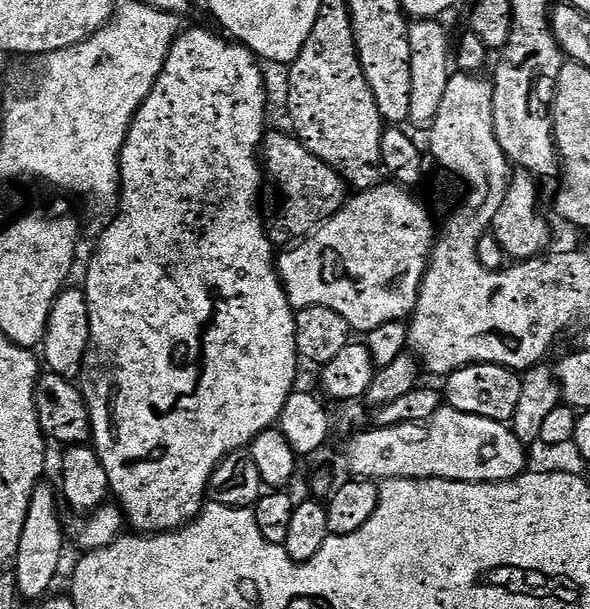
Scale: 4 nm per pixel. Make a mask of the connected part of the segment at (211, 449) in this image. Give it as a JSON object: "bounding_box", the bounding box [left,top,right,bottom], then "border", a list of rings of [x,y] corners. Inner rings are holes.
{"bounding_box":[78,29,298,535],"border":[[[188,29],[179,34],[176,40],[172,42],[172,49],[168,53],[166,63],[162,67],[162,71],[158,75],[158,79],[154,83],[154,87],[150,91],[150,95],[142,103],[142,107],[134,115],[132,125],[128,129],[128,134],[124,140],[124,146],[120,152],[120,179],[122,182],[122,192],[119,194],[120,210],[105,224],[104,232],[99,234],[96,250],[92,253],[92,258],[88,261],[88,274],[84,277],[82,288],[84,290],[84,298],[88,304],[88,314],[90,315],[90,339],[86,347],[86,355],[84,356],[84,366],[78,378],[78,384],[83,392],[88,410],[90,411],[90,419],[92,420],[92,440],[91,444],[96,450],[102,467],[106,467],[106,479],[108,480],[108,488],[111,496],[118,502],[119,508],[122,510],[127,524],[133,525],[135,532],[140,535],[151,535],[153,533],[169,533],[171,529],[180,529],[183,525],[189,525],[191,521],[199,515],[201,509],[206,504],[206,494],[208,485],[211,483],[211,475],[217,467],[219,467],[224,457],[229,456],[236,450],[243,450],[245,447],[251,446],[254,438],[262,431],[273,428],[279,422],[282,415],[282,407],[286,407],[286,399],[297,388],[296,385],[296,361],[298,362],[298,354],[296,351],[296,315],[297,310],[293,309],[292,304],[288,302],[288,296],[284,290],[284,285],[280,281],[278,272],[278,257],[274,252],[272,254],[272,241],[268,238],[268,233],[264,230],[264,221],[260,218],[260,173],[262,177],[262,161],[258,156],[258,150],[261,148],[266,126],[264,126],[264,112],[268,109],[268,93],[264,90],[264,73],[261,62],[256,54],[251,53],[245,45],[237,43],[235,40],[229,39],[227,36],[221,35],[219,32],[211,33],[208,29]]]}

